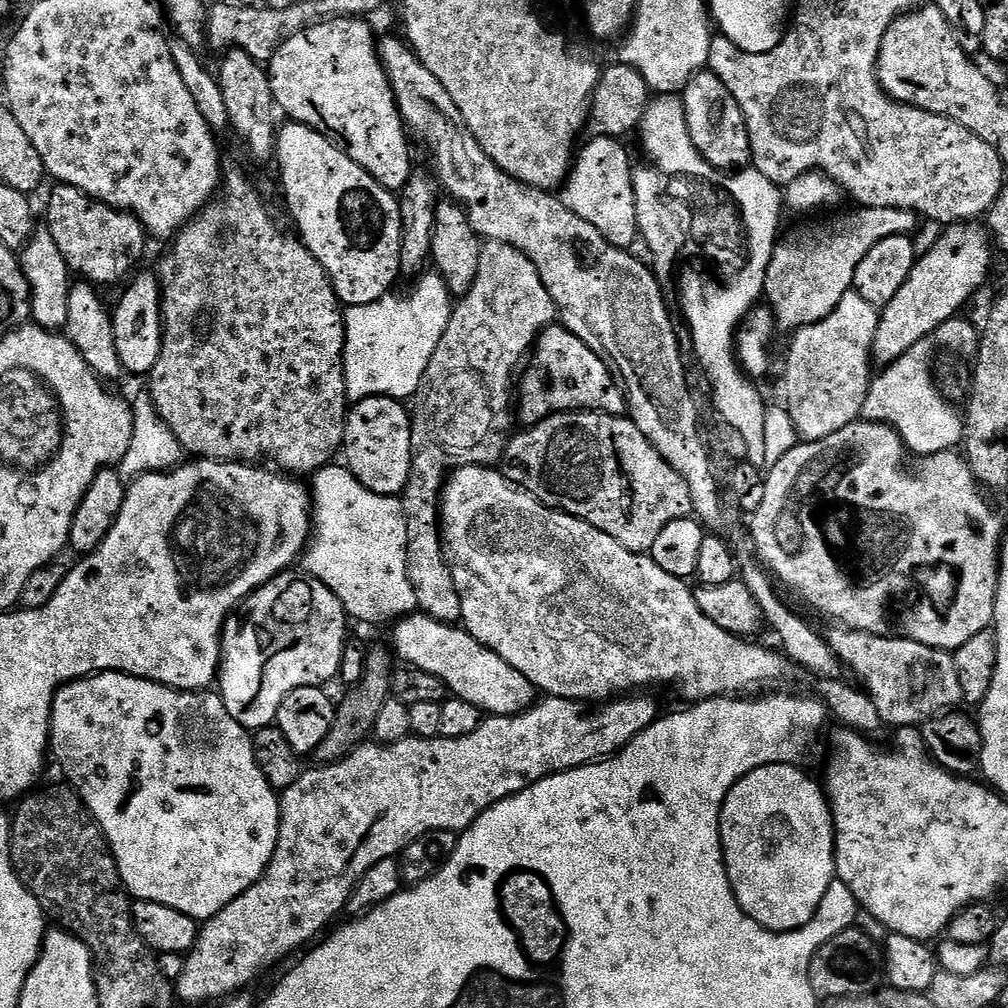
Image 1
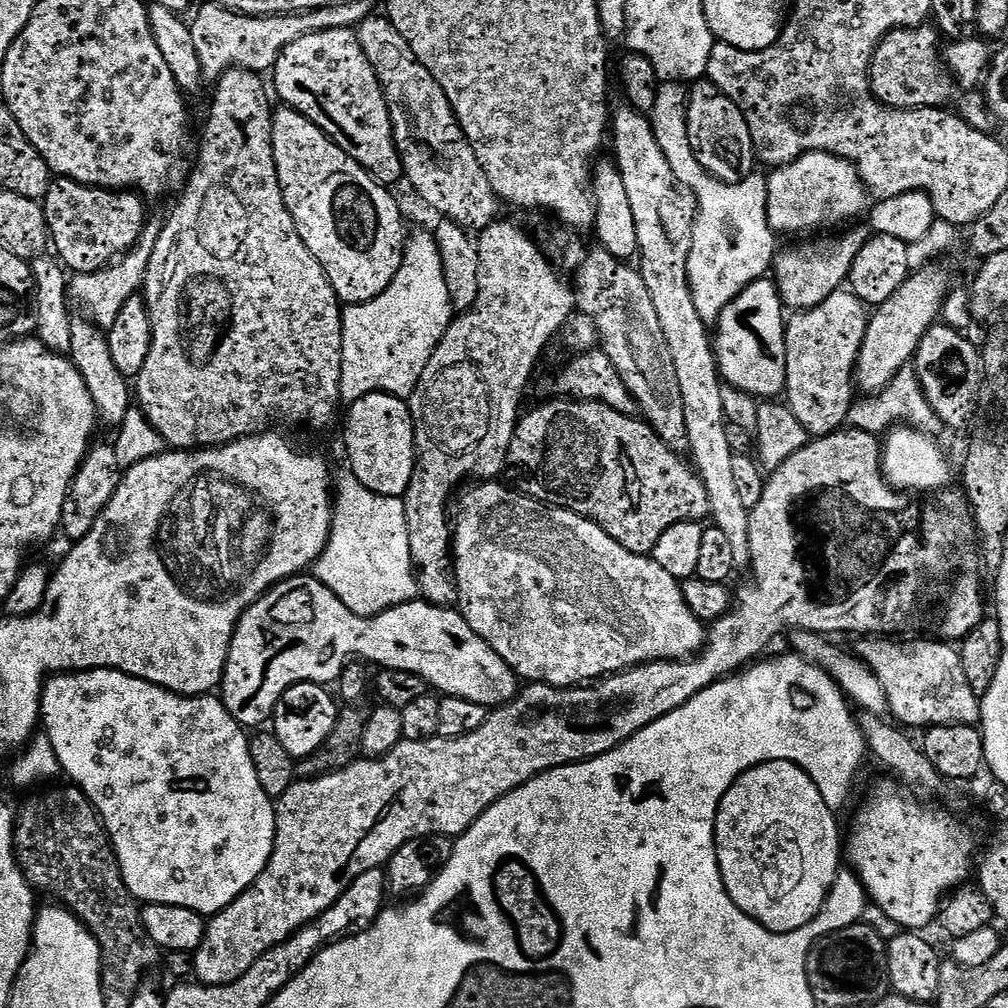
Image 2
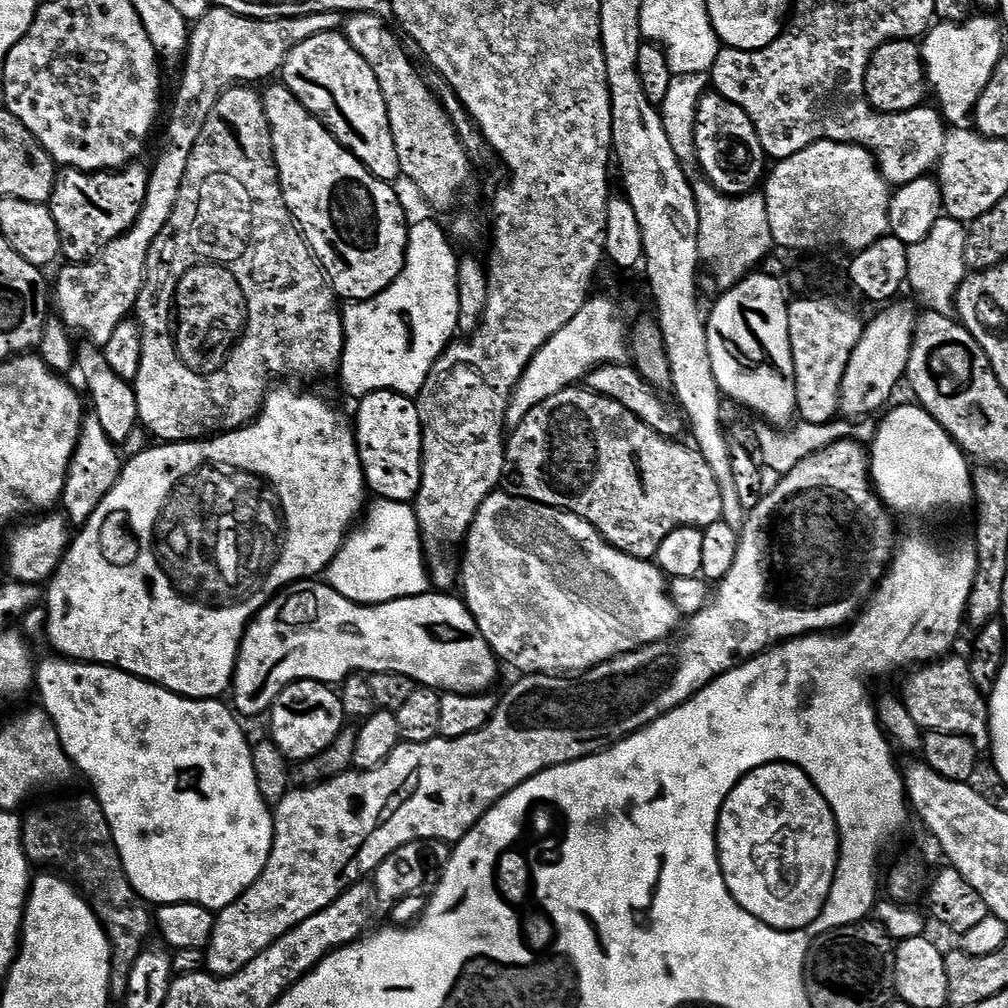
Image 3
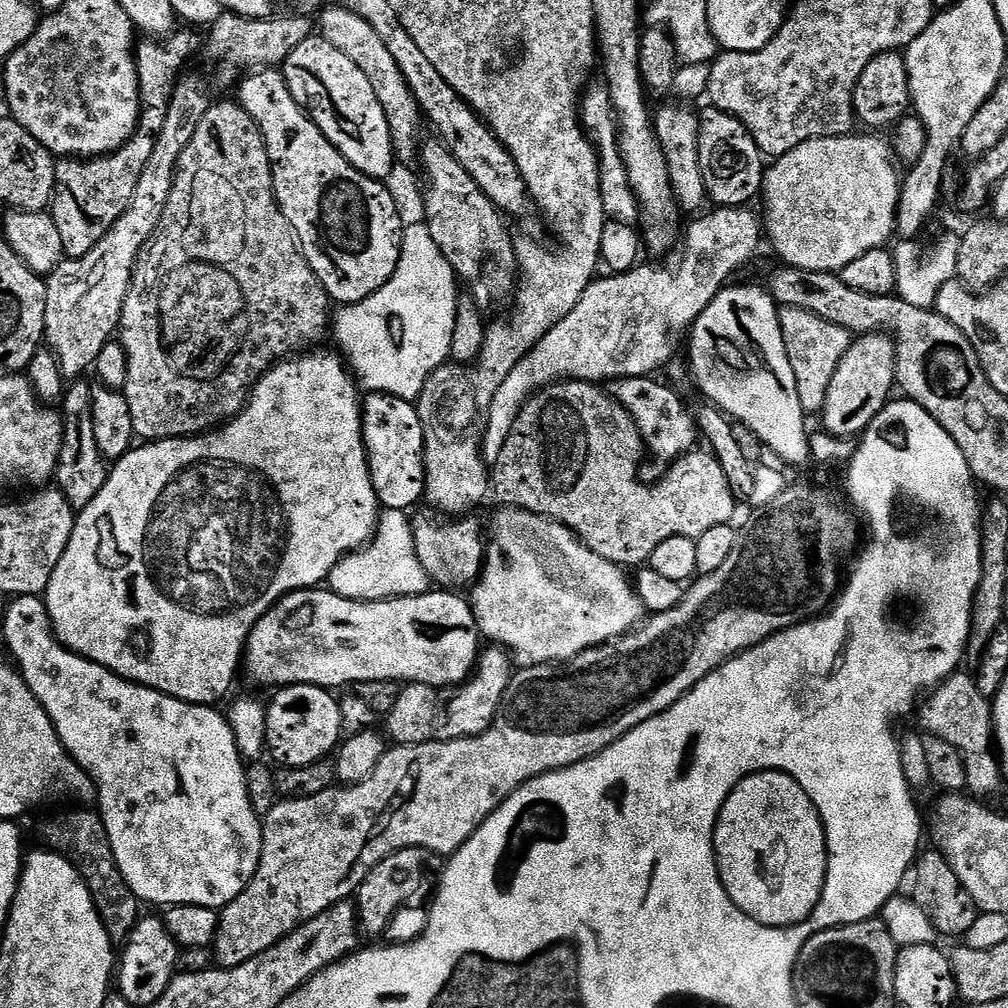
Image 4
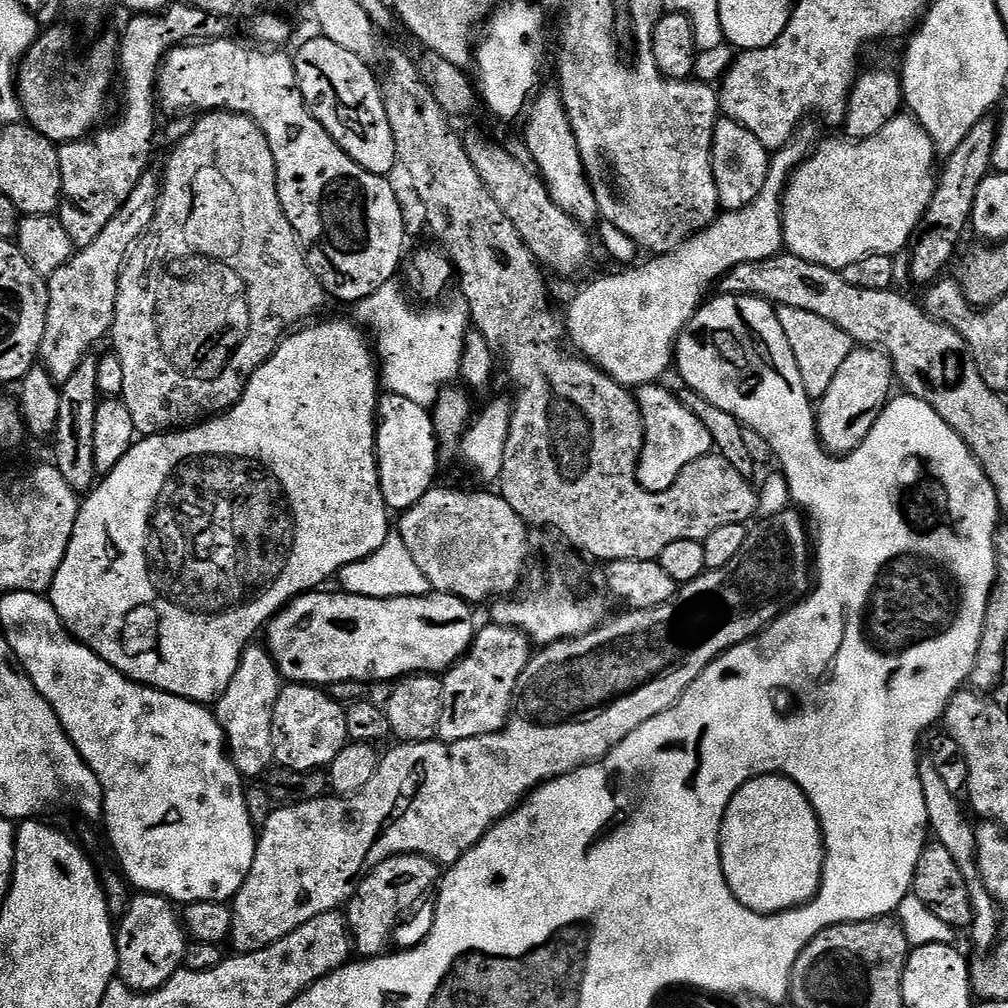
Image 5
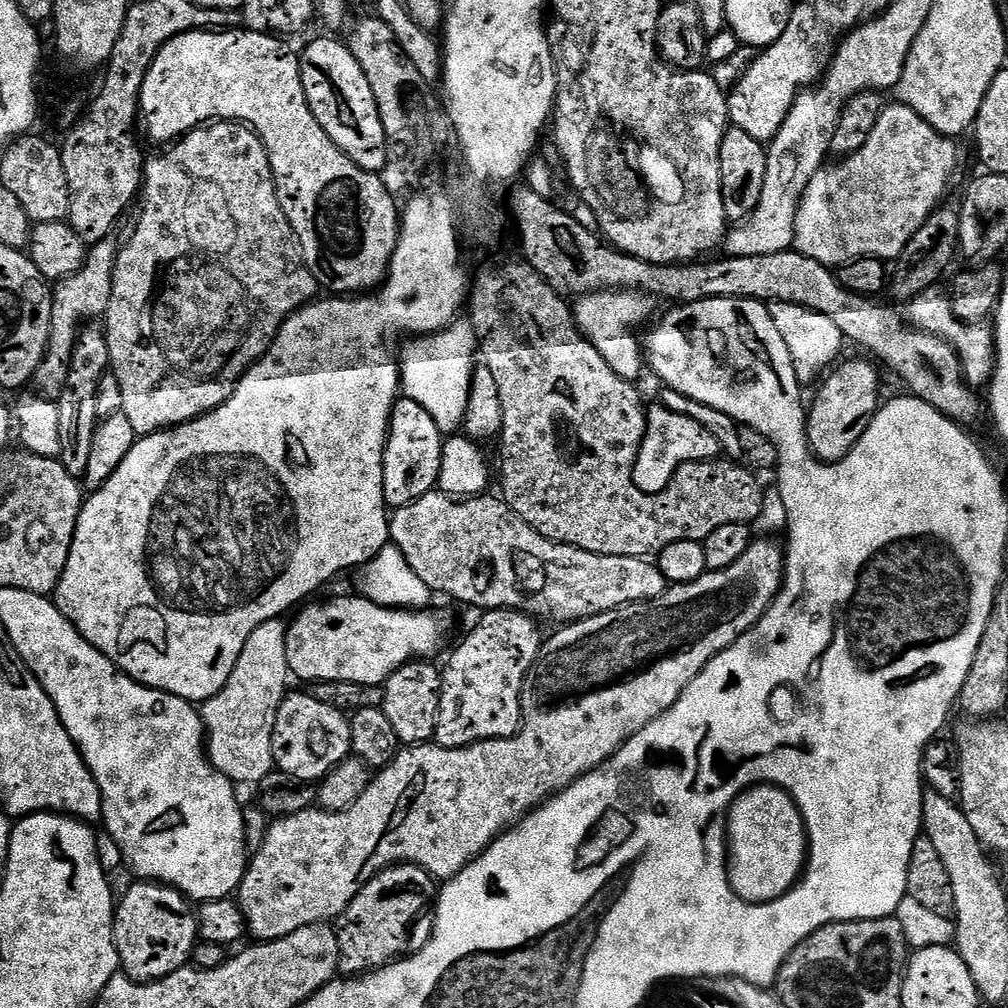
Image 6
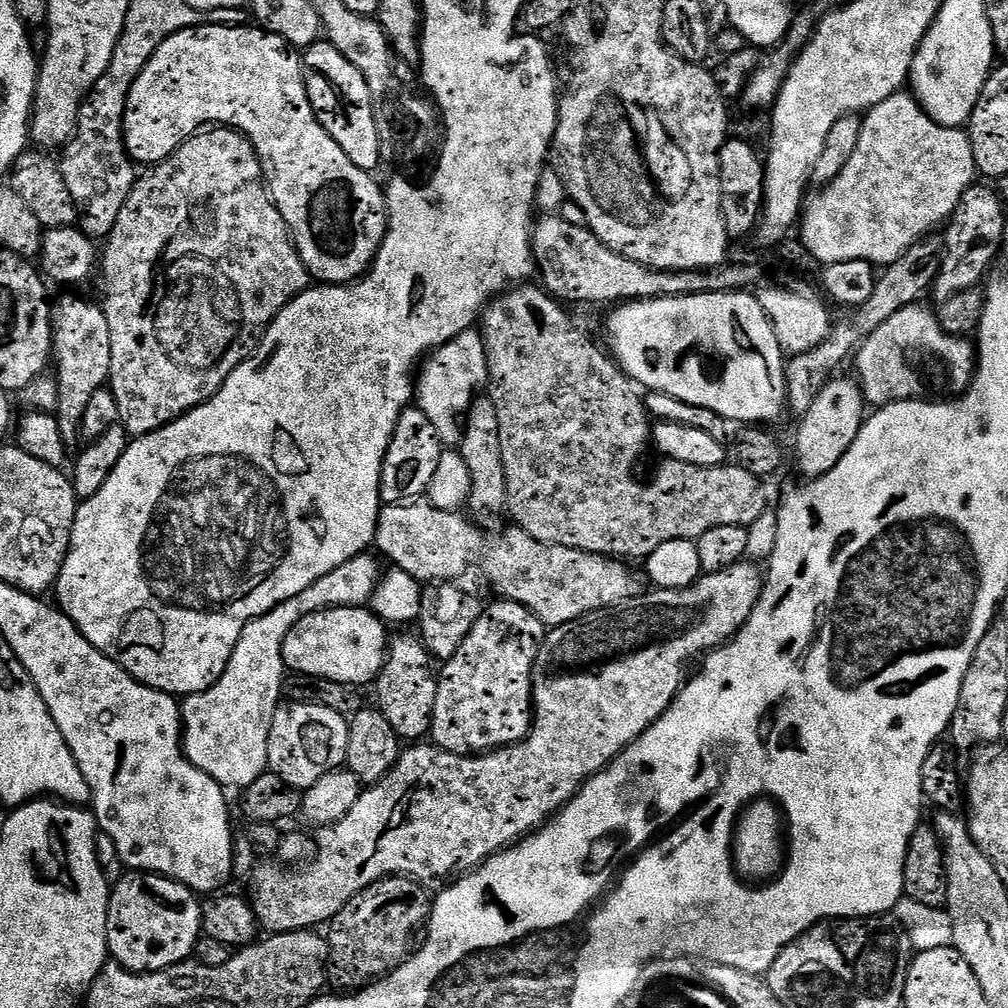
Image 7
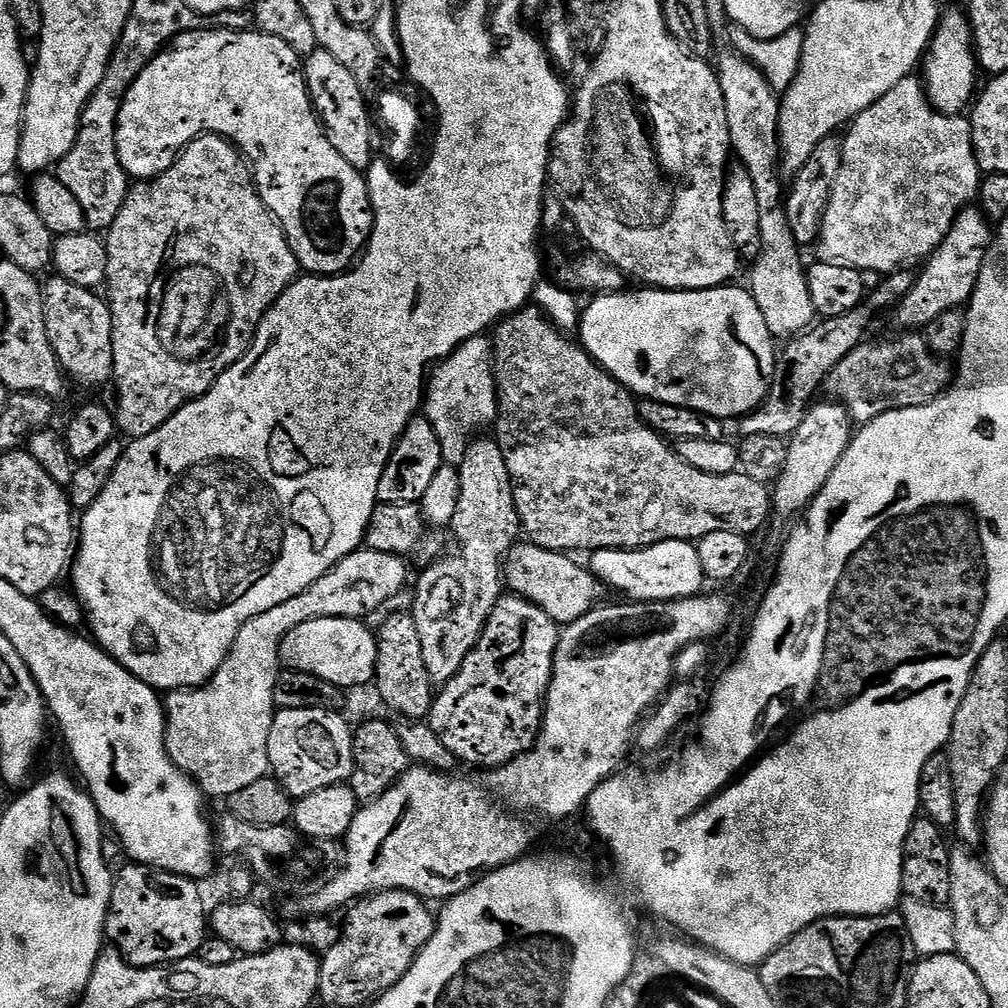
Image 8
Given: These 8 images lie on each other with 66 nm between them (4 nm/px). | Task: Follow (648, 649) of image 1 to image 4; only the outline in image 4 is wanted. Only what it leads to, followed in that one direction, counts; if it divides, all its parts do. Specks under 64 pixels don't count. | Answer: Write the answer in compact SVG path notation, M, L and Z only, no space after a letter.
M504 506L499 510L492 520L483 568L471 589L470 603L481 637L488 639L489 636L505 644L516 655L517 665L570 661L587 648L606 644L633 631L645 619L645 604L621 565L599 556L559 520L525 508Z

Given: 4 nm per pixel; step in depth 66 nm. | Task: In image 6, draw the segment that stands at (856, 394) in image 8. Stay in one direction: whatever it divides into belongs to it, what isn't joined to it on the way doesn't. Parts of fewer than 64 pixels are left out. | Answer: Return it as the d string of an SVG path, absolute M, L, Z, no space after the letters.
M939 287L927 288L922 290L922 294L907 301L905 308L908 309L903 309L903 319L920 332L951 344L956 355L960 357L965 380L973 389L983 389L991 381L992 372L996 369L996 341L993 329L984 324L964 324L957 320L951 299L945 293L943 296L940 291Z

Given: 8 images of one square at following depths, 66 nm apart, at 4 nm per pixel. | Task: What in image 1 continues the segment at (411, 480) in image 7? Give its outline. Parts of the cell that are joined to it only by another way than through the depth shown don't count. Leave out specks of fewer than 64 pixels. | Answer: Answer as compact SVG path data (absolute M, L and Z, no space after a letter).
M371 396L355 401L344 427L343 459L358 482L374 494L399 497L403 493L412 461L412 417L401 401L390 396Z

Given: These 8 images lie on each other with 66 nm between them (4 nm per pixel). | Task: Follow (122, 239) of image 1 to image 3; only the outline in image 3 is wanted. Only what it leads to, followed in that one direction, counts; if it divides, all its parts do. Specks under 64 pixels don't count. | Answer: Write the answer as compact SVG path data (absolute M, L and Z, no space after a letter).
M133 162L127 168L111 172L80 172L77 168L60 168L56 174L52 197L47 206L54 214L54 226L60 235L60 254L65 261L82 264L114 242L138 218L148 189L149 165Z

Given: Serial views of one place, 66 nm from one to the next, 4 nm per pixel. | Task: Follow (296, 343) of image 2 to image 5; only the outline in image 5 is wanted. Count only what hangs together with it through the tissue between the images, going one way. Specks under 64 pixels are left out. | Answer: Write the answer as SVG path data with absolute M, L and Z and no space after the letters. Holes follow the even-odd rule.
M209 112L201 115L199 119L200 121L197 119L193 123L190 134L186 134L186 138L182 138L171 149L168 165L162 171L160 205L154 214L154 222L148 227L144 237L136 243L135 248L128 253L118 282L118 302L110 333L111 351L118 358L118 362L122 362L122 399L130 410L130 418L134 418L134 426L141 437L195 426L228 411L242 398L248 380L276 352L281 340L297 326L311 321L315 317L312 315L326 301L322 282L318 282L314 270L310 270L294 226L290 226L290 218L286 218L282 210L282 202L276 189L276 163L270 150L270 142L266 142L266 134L262 134L260 127L249 116L241 116L238 112ZM188 234L232 234L232 242L242 244L244 264L240 262L240 248L234 250L234 258L222 258L214 254L198 254L196 258L210 264L234 264L240 274L240 268L244 266L244 276L248 278L244 282L244 288L250 304L250 320L242 338L222 362L220 370L214 374L214 388L206 388L204 392L188 392L188 374L180 374L170 368L168 356L164 356L162 350L158 350L156 346L150 300L142 300L146 298L150 286L150 282L144 278L150 278L150 274L162 268L162 264L174 264L188 258Z

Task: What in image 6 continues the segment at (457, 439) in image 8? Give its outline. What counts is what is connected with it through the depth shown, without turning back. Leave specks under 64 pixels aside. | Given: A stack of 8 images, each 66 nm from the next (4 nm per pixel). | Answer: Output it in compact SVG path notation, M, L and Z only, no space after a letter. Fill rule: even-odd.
M457 318L441 332L418 336L407 343L398 352L403 395L418 402L422 410L436 410L432 412L432 417L441 433L459 433L468 405L472 371L478 367L478 341L471 319ZM436 408L448 408L448 412L439 412Z

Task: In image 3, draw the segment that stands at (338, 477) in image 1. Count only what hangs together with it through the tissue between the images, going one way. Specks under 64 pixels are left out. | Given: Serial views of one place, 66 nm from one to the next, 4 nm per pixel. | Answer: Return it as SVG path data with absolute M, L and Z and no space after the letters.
M373 499L328 565L326 582L339 596L355 604L385 604L402 598L422 596L429 591L428 566L424 558L424 545L420 542L415 507L411 503L403 504L397 500Z

